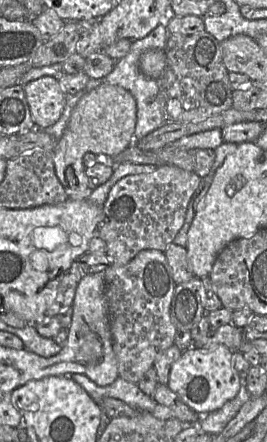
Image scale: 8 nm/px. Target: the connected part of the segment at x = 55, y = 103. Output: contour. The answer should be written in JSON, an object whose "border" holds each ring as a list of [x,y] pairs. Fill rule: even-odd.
{"border":[[[43,76],[24,85],[32,119],[38,128],[56,123],[65,107],[67,95],[54,76]]]}

